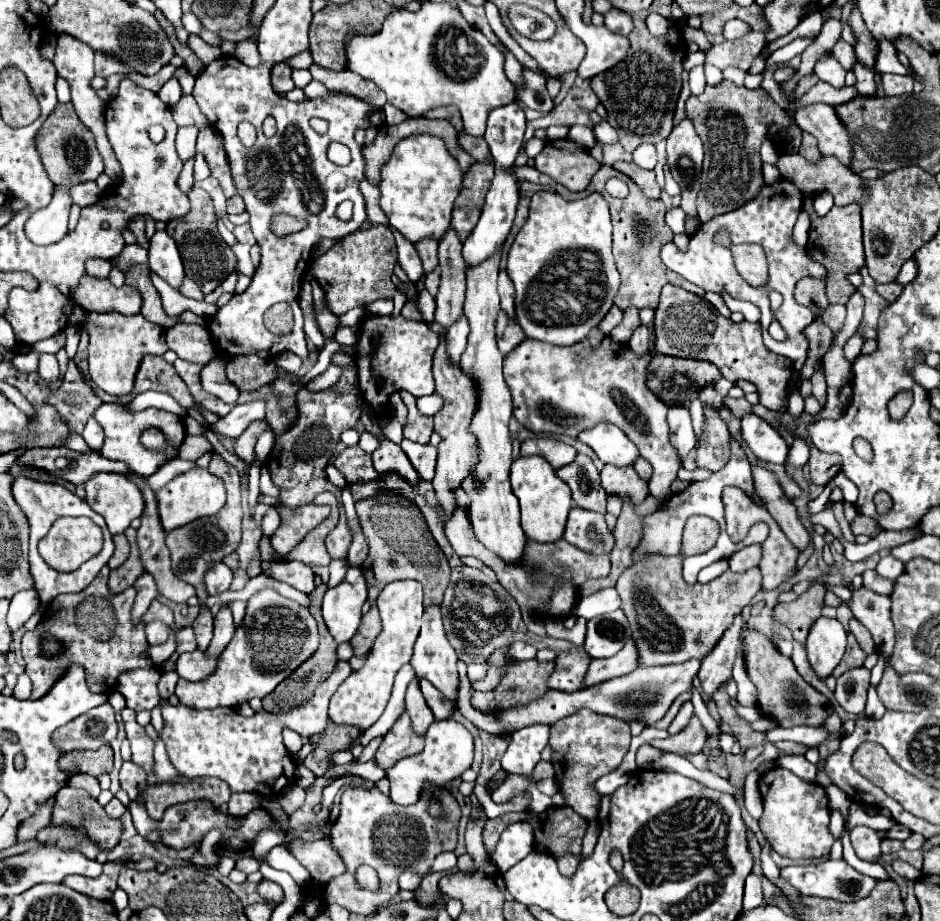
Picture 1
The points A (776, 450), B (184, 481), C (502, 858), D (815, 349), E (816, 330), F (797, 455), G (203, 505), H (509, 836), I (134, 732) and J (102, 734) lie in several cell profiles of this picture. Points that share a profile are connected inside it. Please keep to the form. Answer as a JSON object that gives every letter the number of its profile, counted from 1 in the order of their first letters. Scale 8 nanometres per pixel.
{"A":1,"B":2,"C":3,"D":4,"E":4,"F":5,"G":2,"H":3,"I":6,"J":7}

